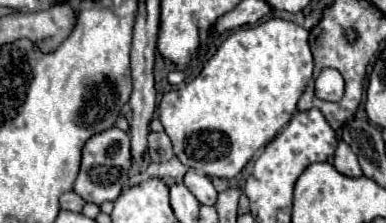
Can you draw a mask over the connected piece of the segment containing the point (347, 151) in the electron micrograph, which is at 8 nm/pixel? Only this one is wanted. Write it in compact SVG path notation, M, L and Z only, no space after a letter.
M338 141L338 147L334 151L334 167L348 177L360 177L362 175L362 169L360 169L356 155L352 153L352 149L344 141Z

